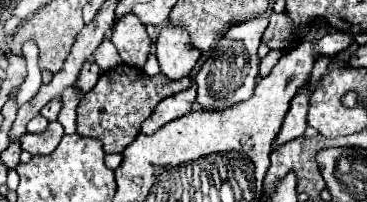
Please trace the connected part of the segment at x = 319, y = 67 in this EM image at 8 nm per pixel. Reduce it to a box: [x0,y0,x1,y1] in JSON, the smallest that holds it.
[308,57,332,83]

